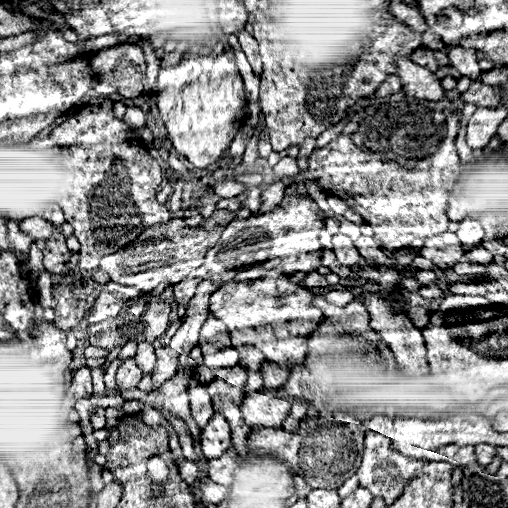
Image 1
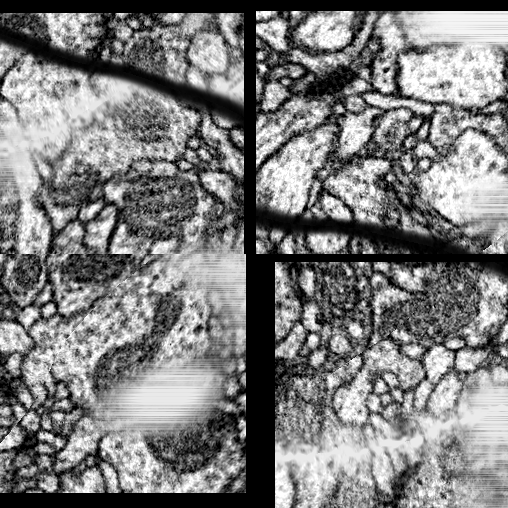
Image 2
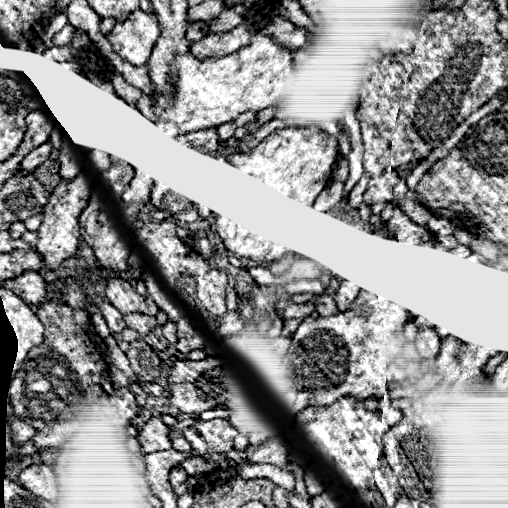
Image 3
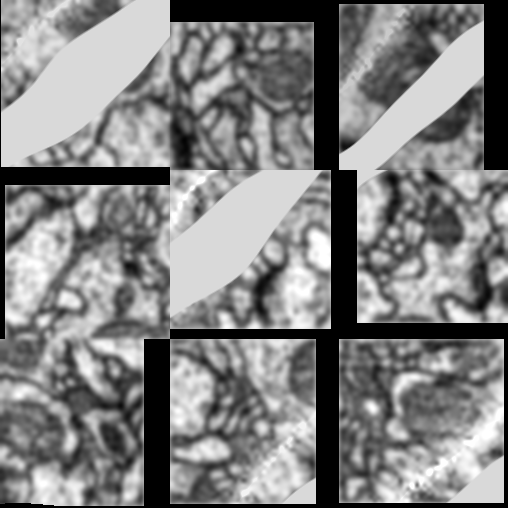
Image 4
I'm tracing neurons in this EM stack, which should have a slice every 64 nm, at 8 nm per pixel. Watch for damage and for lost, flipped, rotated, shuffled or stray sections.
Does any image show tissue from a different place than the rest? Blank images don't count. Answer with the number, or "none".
none

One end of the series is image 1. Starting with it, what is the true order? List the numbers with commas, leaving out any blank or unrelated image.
1, 3, 4, 2

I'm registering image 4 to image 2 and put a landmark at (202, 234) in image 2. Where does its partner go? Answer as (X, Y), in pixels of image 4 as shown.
(76, 467)

